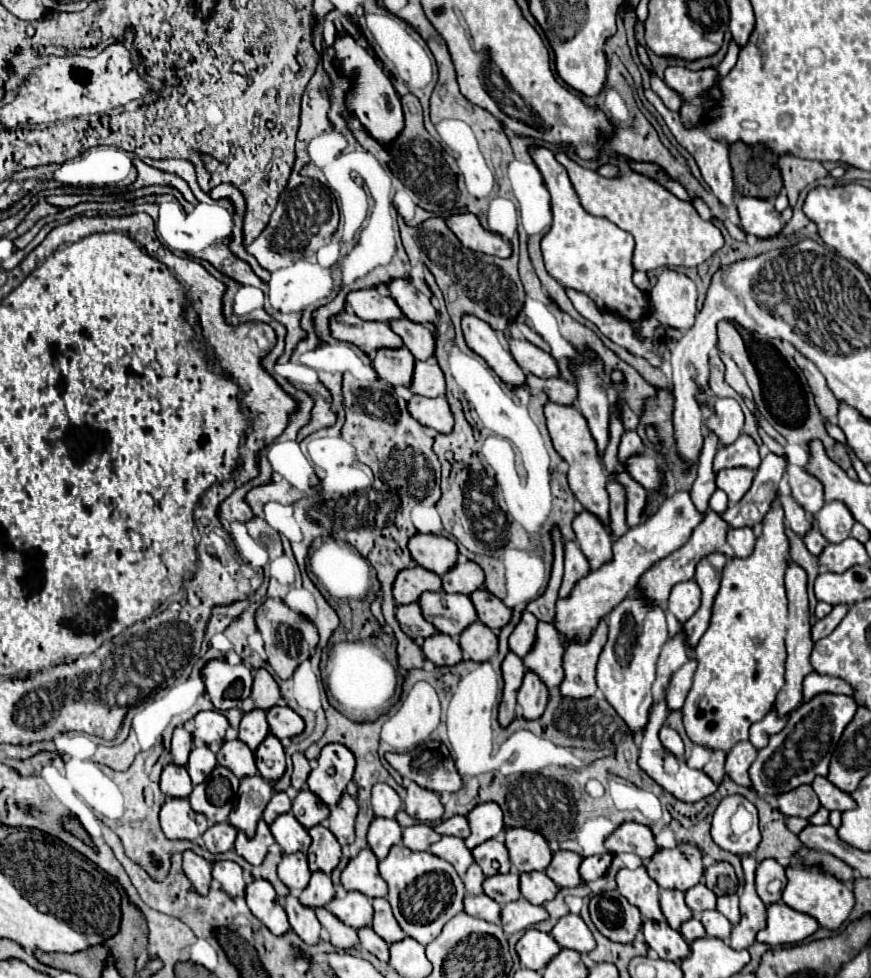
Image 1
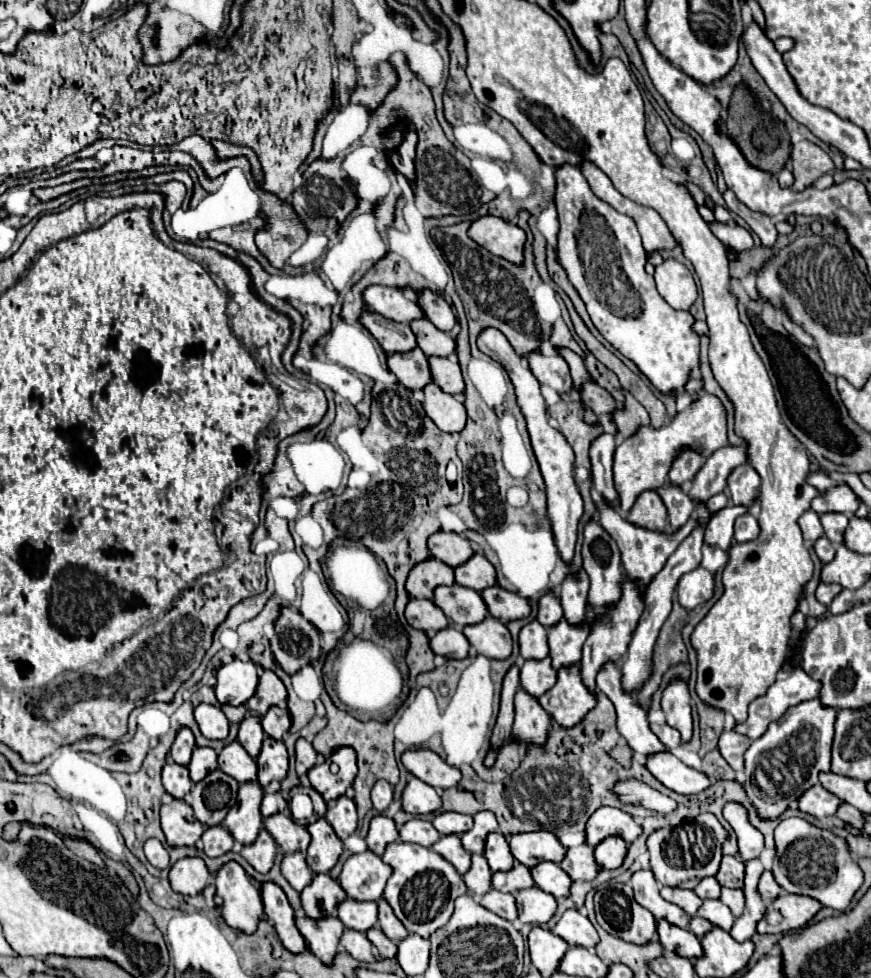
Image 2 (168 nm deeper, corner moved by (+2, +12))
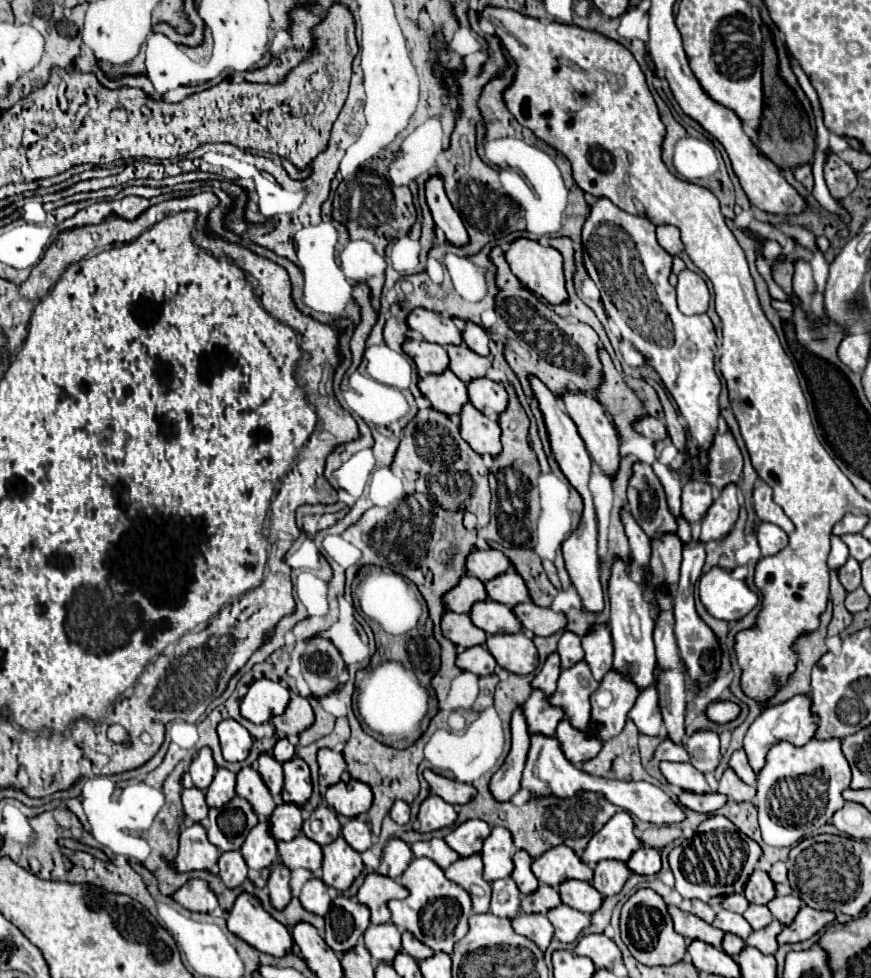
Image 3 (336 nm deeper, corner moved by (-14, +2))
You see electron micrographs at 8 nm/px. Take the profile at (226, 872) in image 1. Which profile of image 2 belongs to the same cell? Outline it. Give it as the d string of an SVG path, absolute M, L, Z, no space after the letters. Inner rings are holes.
M228 862L214 876L216 894L222 898L218 906L224 922L244 934L252 934L258 922L264 918L264 906L260 892L250 884L244 868L238 862Z

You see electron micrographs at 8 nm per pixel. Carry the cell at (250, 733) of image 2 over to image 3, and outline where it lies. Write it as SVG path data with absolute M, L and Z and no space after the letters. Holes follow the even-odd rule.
M268 752L260 754L256 760L256 770L260 772L260 776L264 778L266 786L270 788L270 792L278 798L282 784L284 784L284 776L282 776L282 764Z

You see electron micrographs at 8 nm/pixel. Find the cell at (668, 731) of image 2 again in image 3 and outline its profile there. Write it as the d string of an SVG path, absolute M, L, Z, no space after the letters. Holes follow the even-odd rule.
M670 738L662 740L662 744L654 752L656 760L670 760L670 762L690 762L690 756L682 744L674 744Z

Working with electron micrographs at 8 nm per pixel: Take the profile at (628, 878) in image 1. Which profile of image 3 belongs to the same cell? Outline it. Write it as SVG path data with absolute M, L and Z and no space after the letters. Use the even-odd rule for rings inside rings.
M668 904L668 914L670 914L672 922L674 922L674 930L676 930L678 934L682 934L688 942L690 942L692 938L698 938L698 940L702 940L702 942L708 942L708 944L720 948L720 938L724 936L722 930L714 928L712 924L700 920L700 918L694 916L694 914L682 912L680 908L676 908L676 906L672 906L672 904Z

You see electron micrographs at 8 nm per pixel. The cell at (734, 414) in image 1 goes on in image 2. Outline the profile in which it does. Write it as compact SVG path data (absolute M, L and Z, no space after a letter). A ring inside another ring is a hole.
M699 391L696 395L679 393L676 396L676 418L658 430L650 426L642 426L634 436L626 438L620 446L616 446L614 454L614 486L620 494L620 512L626 516L636 502L636 496L646 490L658 490L666 486L668 472L676 460L676 456L684 448L692 448L700 452L702 458L712 456L718 448L728 444L726 438L726 412L720 400L706 391Z

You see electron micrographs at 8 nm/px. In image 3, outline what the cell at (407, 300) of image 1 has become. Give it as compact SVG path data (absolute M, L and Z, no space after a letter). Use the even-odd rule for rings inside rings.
M464 322L464 330L462 330L462 340L468 344L470 350L474 350L480 356L488 356L488 334L482 326L474 324L474 322Z

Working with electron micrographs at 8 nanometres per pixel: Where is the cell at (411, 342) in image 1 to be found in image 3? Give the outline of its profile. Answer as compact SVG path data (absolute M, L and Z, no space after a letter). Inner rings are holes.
M448 344L446 346L448 358L450 358L450 370L462 380L462 382L470 382L472 378L480 378L486 374L486 368L490 368L492 358L490 356L480 356L476 352L472 352L466 344L454 346Z

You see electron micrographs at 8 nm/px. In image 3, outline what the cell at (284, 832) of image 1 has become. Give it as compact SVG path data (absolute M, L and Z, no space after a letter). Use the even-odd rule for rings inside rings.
M298 834L290 842L278 842L278 854L290 870L306 868L318 872L322 866L322 846L304 834Z

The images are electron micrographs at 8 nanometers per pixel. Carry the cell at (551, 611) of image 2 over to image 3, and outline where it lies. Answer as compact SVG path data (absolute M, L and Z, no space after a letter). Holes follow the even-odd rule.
M564 630L564 634L560 636L560 642L558 642L558 654L562 660L562 668L572 666L572 662L578 662L580 658L584 658L584 650L580 646L580 636L576 632Z

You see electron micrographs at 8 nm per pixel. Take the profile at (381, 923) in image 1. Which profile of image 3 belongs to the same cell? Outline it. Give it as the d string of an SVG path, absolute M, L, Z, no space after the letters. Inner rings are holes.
M402 932L402 948L404 948L406 954L410 954L410 956L416 958L416 960L424 960L424 958L428 958L428 956L434 954L426 944L422 944L422 942L420 942L414 934L410 934L410 932Z

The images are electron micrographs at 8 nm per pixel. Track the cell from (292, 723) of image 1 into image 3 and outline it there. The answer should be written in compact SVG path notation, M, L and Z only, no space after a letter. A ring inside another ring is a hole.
M278 738L276 746L274 746L274 758L276 758L278 762L286 762L286 760L290 760L294 754L296 754L296 750L294 750L294 746L288 742L288 738Z

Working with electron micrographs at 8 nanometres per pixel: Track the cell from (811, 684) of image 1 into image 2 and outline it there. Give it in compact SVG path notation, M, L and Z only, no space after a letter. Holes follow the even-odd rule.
M800 666L790 676L776 680L766 696L756 698L748 708L748 718L742 724L734 724L734 732L748 736L750 740L760 738L768 724L778 720L790 706L812 700L818 696L820 682L812 680Z

